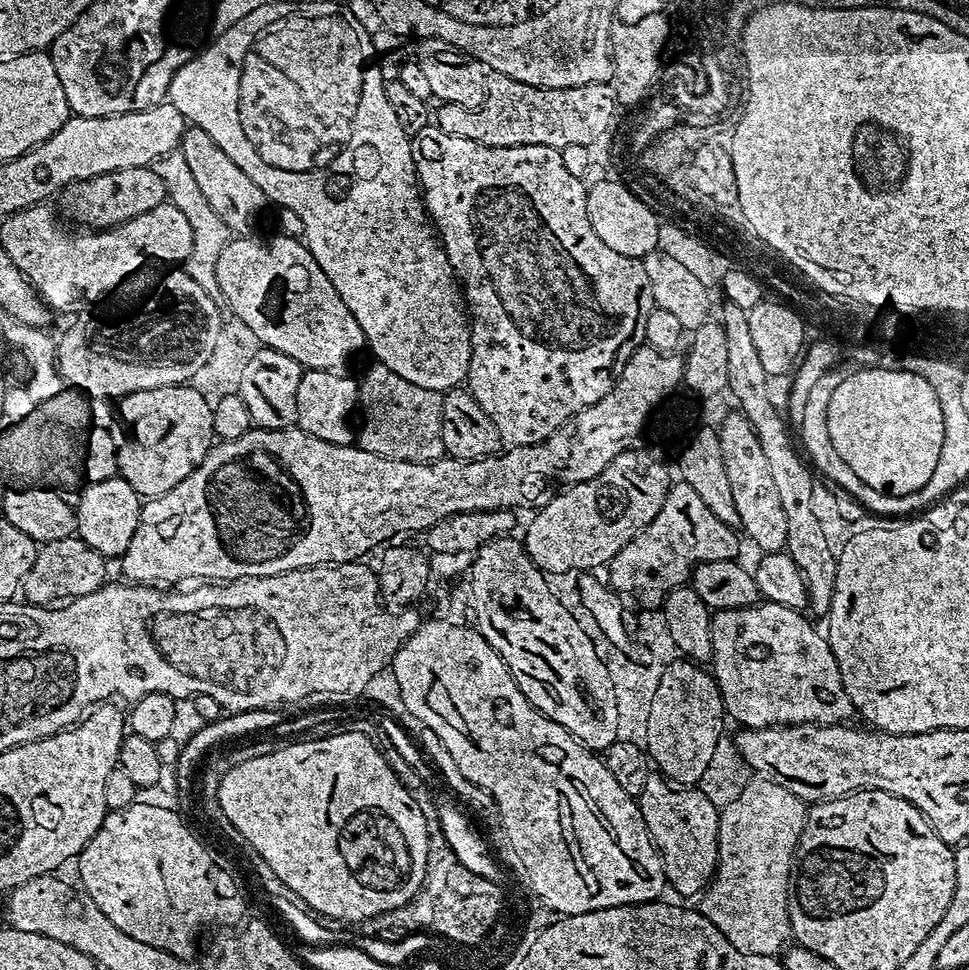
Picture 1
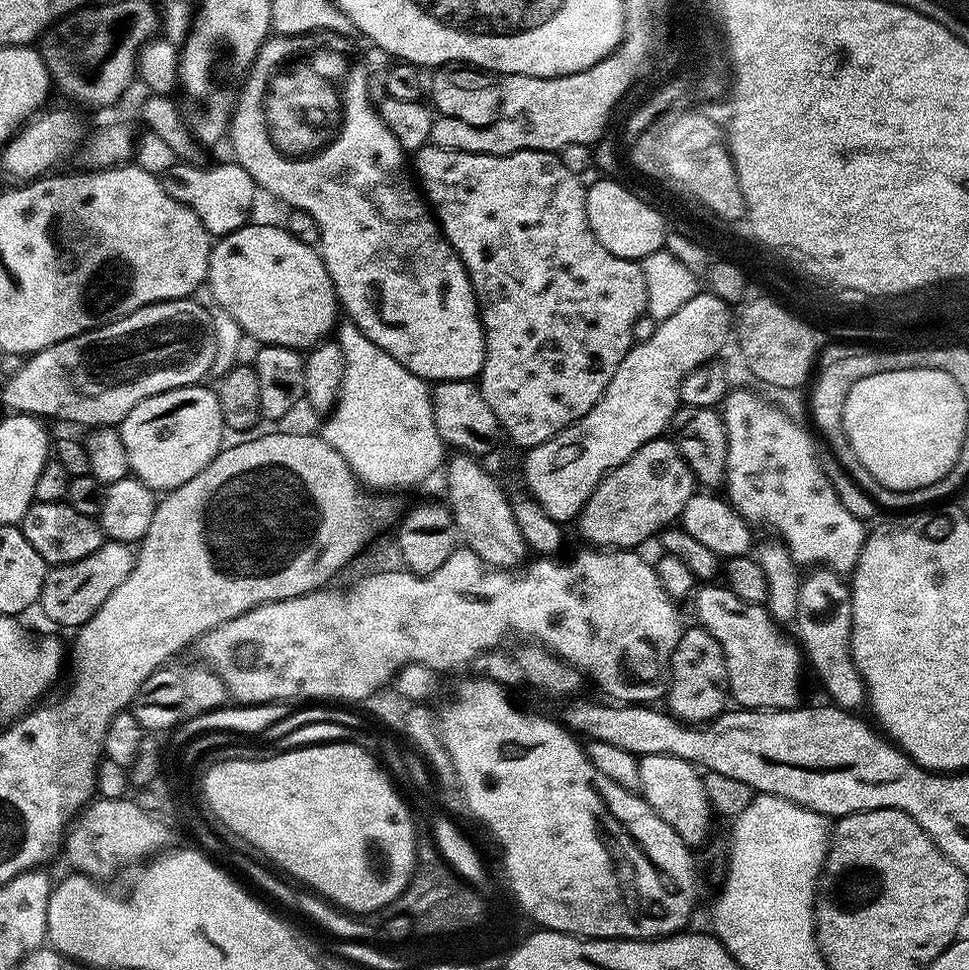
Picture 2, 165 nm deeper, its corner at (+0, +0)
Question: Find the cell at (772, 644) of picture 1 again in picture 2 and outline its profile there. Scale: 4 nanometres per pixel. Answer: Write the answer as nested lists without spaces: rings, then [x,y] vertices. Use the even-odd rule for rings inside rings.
[[[704,582],[691,597],[699,627],[705,628],[722,646],[728,675],[727,691],[742,708],[775,710],[794,708],[801,703],[800,679],[806,672],[801,649],[791,635],[780,636],[778,627],[764,604],[748,604],[727,586]]]

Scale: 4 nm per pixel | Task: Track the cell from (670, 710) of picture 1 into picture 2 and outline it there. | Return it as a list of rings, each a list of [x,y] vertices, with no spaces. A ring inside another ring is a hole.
[[[685,627],[672,655],[670,683],[666,689],[667,711],[677,720],[683,720],[685,725],[706,724],[725,711],[727,687],[728,675],[722,646],[718,646],[716,639],[705,628]]]

